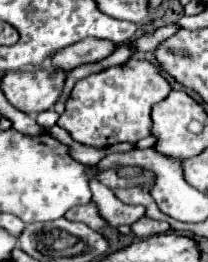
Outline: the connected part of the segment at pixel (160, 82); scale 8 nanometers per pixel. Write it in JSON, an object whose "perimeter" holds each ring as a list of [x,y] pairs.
{"perimeter":[[[130,58],[128,62],[124,62],[120,66],[110,66],[102,72],[96,72],[96,74],[90,74],[86,78],[78,80],[66,100],[64,114],[58,118],[58,126],[68,130],[74,140],[88,144],[88,146],[96,146],[96,148],[108,148],[118,142],[138,142],[152,134],[152,118],[150,118],[152,106],[162,102],[170,92],[172,92],[172,86],[156,64],[152,64],[148,60]]]}

